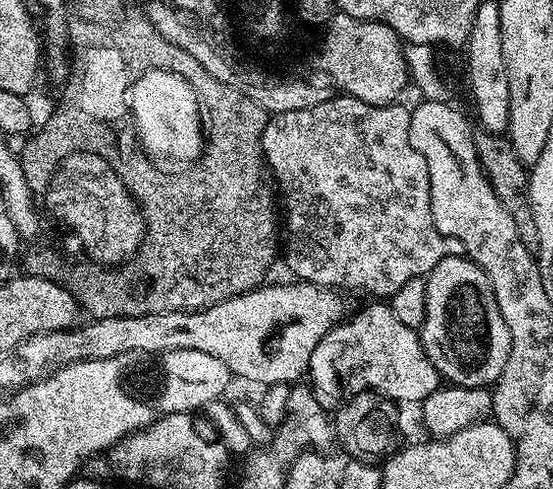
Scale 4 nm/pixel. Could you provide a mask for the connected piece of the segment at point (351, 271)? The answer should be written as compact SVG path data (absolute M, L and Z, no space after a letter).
M332 95L327 102L319 103L317 106L307 107L305 110L288 111L285 114L277 114L272 116L267 122L267 126L263 128L263 158L267 160L267 168L273 178L274 184L277 186L278 192L281 194L281 205L287 208L287 241L285 237L285 245L287 249L287 269L292 273L292 278L299 281L308 281L310 285L324 285L326 289L334 289L336 291L348 291L352 289L355 293L372 293L372 298L389 299L397 291L397 287L409 283L409 279L414 277L426 278L428 273L433 271L433 267L437 267L437 263L441 263L441 259L446 257L462 257L464 256L461 247L461 239L453 239L441 235L441 231L437 231L437 227L433 223L433 211L431 210L431 196L429 195L429 167L425 167L425 159L421 159L421 151L417 151L417 147L413 147L413 143L409 143L409 123L411 122L411 109L403 106L403 103L392 103L389 105L370 105L356 97L346 95Z

